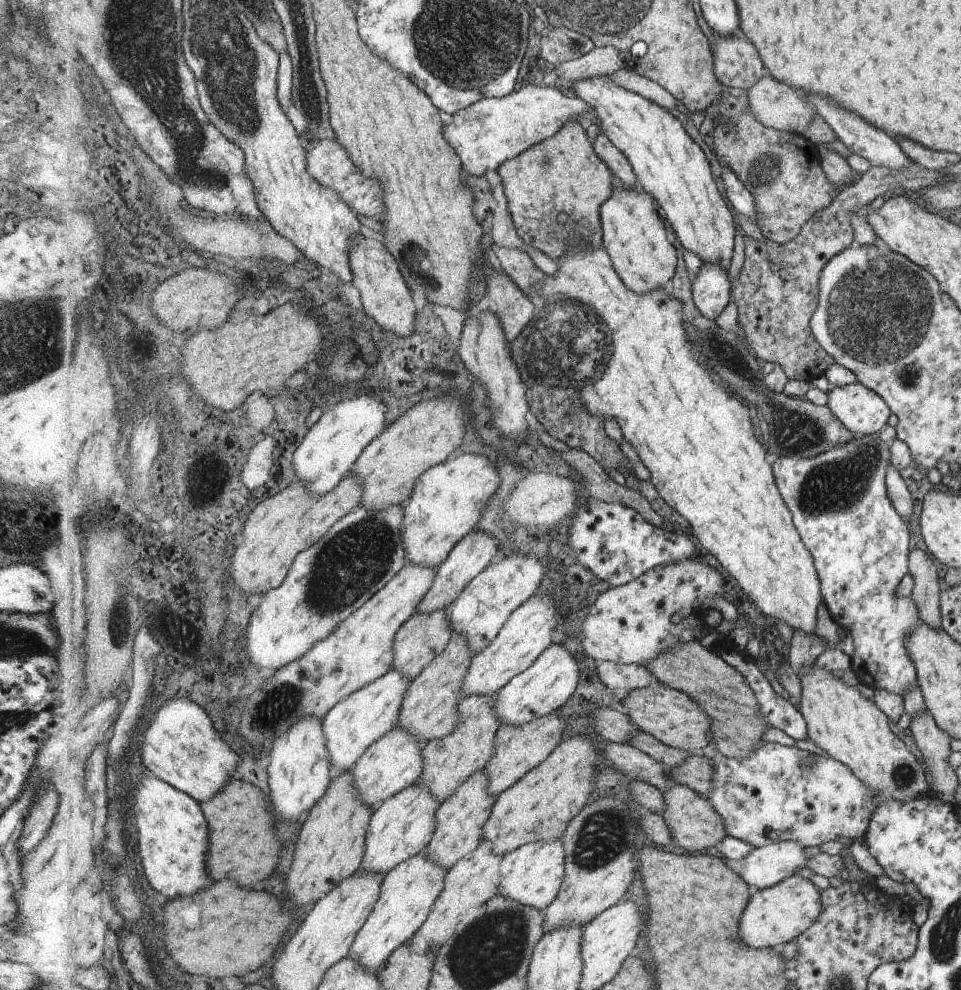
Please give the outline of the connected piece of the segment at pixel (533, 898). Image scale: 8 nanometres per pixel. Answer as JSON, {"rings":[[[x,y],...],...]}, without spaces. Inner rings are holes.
{"rings":[[[562,839],[524,844],[507,853],[502,862],[503,880],[499,893],[526,907],[545,910],[555,902],[566,875],[566,848]]]}

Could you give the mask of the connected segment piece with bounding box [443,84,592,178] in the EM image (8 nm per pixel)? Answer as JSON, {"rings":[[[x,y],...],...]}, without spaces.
{"rings":[[[527,85],[504,97],[483,97],[470,107],[461,108],[459,112],[452,114],[452,121],[443,125],[443,136],[453,146],[453,150],[461,158],[464,176],[483,176],[487,170],[497,171],[506,160],[511,160],[525,152],[528,148],[542,143],[544,140],[555,136],[563,125],[571,119],[579,119],[583,112],[592,107],[587,101],[580,99],[577,95],[566,96],[563,91],[555,87]]]}

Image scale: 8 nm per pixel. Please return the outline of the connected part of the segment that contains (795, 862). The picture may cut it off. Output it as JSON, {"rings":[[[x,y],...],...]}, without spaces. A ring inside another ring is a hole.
{"rings":[[[781,841],[764,847],[753,849],[749,856],[744,860],[745,864],[741,869],[740,875],[753,886],[757,886],[759,890],[767,887],[775,886],[795,875],[799,868],[808,866],[811,859],[805,855],[805,847],[795,841]]]}

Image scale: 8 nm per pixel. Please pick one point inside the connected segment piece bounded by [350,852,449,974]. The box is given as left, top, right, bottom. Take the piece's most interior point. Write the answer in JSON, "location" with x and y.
{"location":[409,892]}

